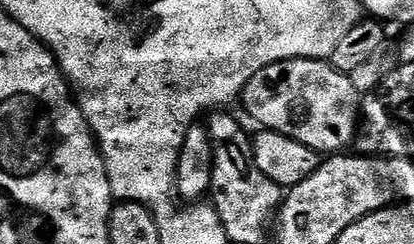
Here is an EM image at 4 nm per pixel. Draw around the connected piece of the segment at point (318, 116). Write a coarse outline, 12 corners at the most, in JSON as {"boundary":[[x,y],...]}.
{"boundary":[[328,61],[263,68],[240,105],[258,127],[332,156],[359,133],[359,95]]}

